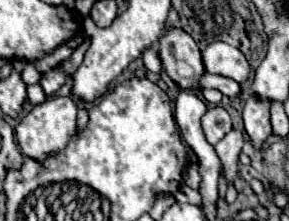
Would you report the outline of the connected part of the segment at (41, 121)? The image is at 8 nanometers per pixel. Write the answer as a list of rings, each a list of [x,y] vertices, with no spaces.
[[[52,96],[46,98],[42,104],[38,104],[36,108],[32,108],[26,118],[16,126],[16,140],[20,142],[22,154],[42,160],[48,154],[58,152],[60,148],[64,148],[72,136],[72,132],[76,130],[76,102],[72,100],[72,96]]]

